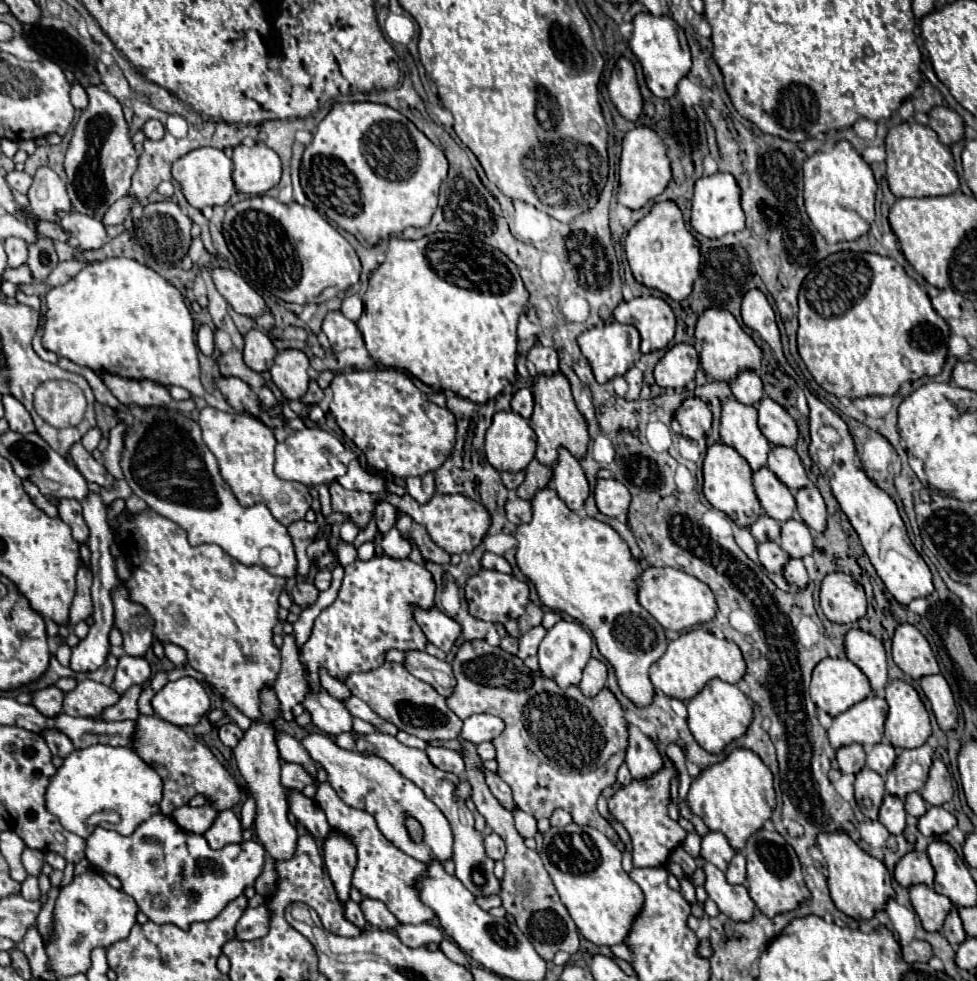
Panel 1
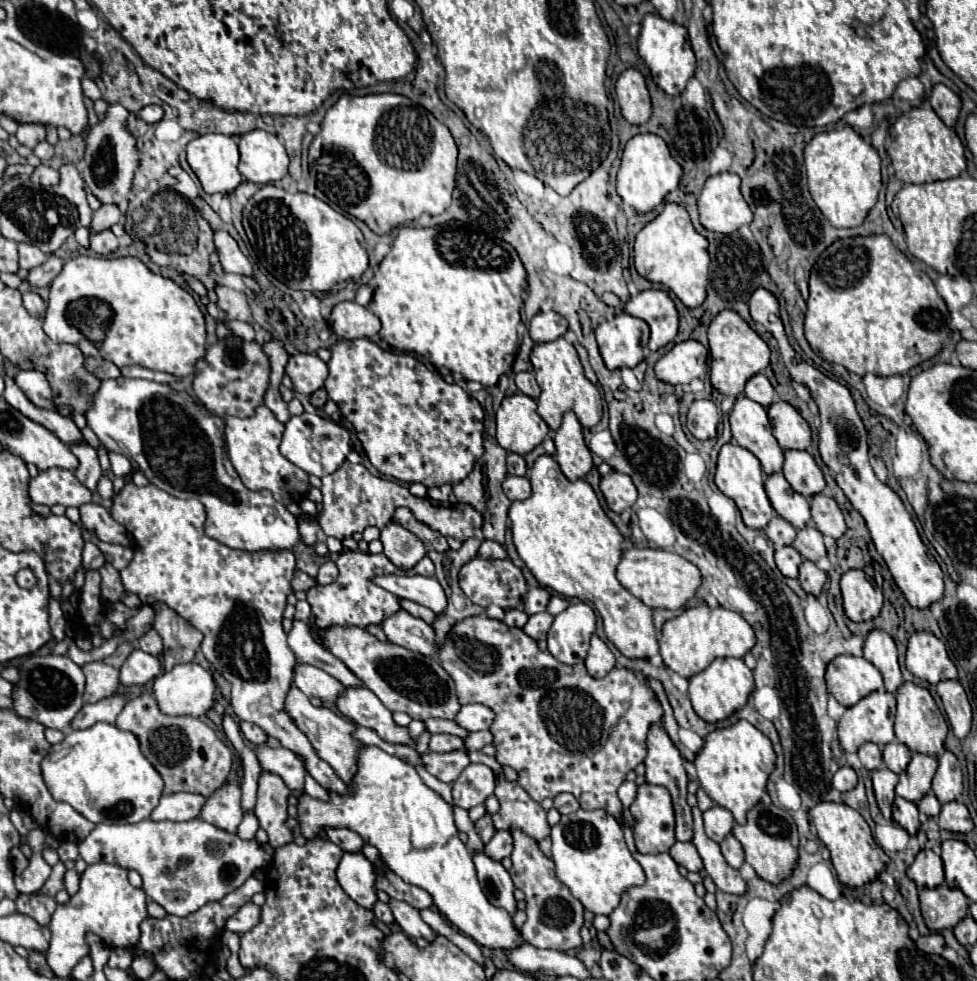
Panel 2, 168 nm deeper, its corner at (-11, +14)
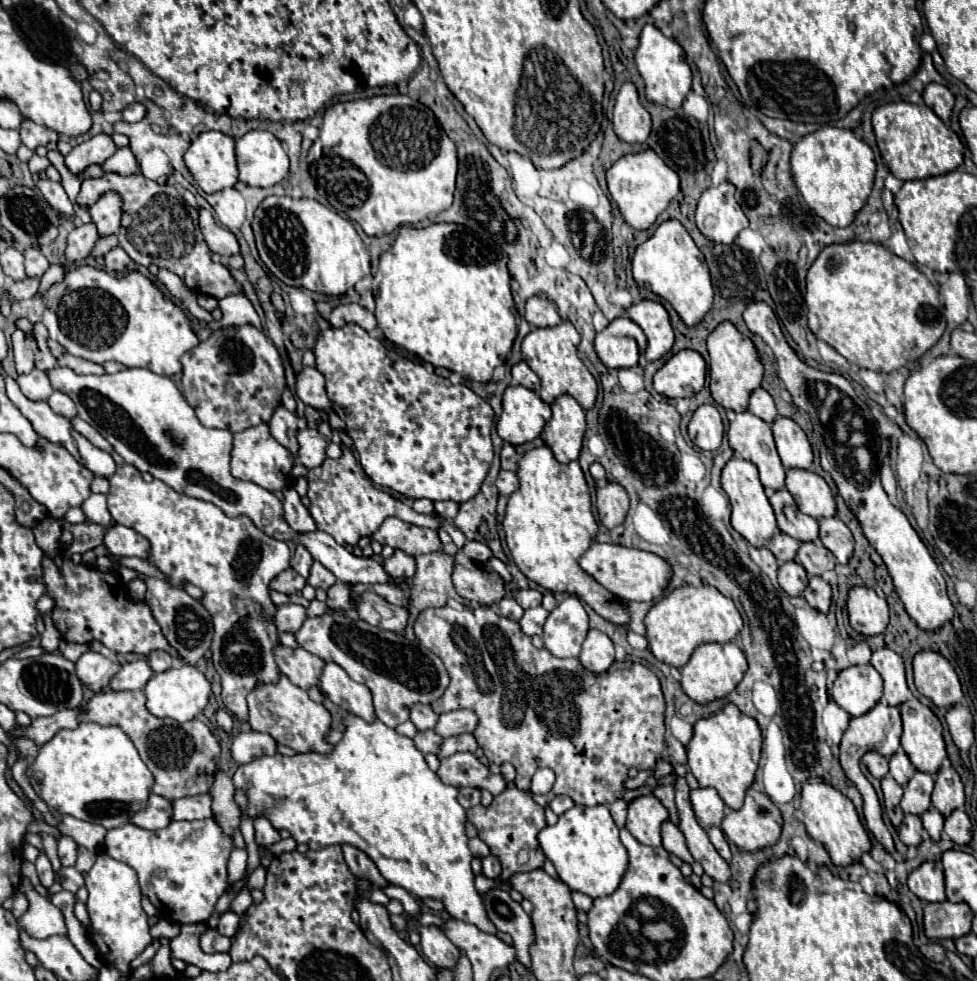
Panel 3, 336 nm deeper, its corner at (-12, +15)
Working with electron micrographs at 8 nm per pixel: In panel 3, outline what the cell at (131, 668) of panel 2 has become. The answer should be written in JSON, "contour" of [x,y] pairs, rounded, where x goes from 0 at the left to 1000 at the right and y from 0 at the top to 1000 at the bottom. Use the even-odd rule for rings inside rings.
{"contour":[[[142,672],[142,674],[136,674],[136,676],[128,676],[124,678],[122,686],[114,692],[114,702],[118,704],[126,704],[126,702],[132,702],[132,704],[142,704],[148,700],[148,696],[153,694],[153,690],[157,688],[155,680],[150,678],[150,674]]]}

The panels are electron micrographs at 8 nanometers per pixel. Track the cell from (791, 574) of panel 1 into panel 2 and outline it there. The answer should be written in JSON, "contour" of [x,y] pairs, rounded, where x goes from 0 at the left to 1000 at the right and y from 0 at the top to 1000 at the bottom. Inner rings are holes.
{"contour":[[[821,573],[819,577],[819,585],[817,585],[817,591],[821,595],[821,599],[833,608],[837,608],[845,595],[845,583],[839,581],[833,573]]]}

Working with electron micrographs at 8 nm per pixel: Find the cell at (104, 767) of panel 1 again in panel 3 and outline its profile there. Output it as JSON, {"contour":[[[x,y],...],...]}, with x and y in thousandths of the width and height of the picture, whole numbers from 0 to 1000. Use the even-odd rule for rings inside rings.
{"contour":[[[81,737],[77,743],[62,743],[56,747],[52,755],[42,759],[38,772],[30,778],[28,794],[52,827],[73,831],[83,837],[101,839],[107,845],[128,841],[142,825],[146,825],[157,800],[157,790],[144,776],[134,753],[122,741],[103,741],[97,737]]]}

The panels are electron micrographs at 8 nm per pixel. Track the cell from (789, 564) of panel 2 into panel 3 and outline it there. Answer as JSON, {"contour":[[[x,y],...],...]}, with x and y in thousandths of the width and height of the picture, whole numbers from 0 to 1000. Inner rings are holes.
{"contour":[[[808,572],[808,574],[801,574],[797,578],[797,596],[808,609],[822,607],[822,600],[826,598],[826,592],[828,592],[828,588],[818,574]]]}

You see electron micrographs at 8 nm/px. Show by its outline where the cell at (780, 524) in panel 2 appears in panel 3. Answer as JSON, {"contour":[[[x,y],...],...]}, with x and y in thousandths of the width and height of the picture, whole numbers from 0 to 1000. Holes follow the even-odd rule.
{"contour":[[[793,541],[791,549],[785,554],[785,560],[793,566],[795,574],[799,576],[799,574],[806,574],[806,572],[814,570],[814,564],[818,560],[818,551],[814,551],[812,547],[806,547],[799,541]]]}

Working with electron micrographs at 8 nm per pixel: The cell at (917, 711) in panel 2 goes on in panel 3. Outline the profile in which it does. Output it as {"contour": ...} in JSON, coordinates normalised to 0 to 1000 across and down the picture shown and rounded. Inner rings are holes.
{"contour":[[[941,713],[926,715],[920,721],[920,727],[924,731],[924,766],[939,782],[939,786],[957,790],[969,772],[961,733],[949,719],[941,717]]]}

